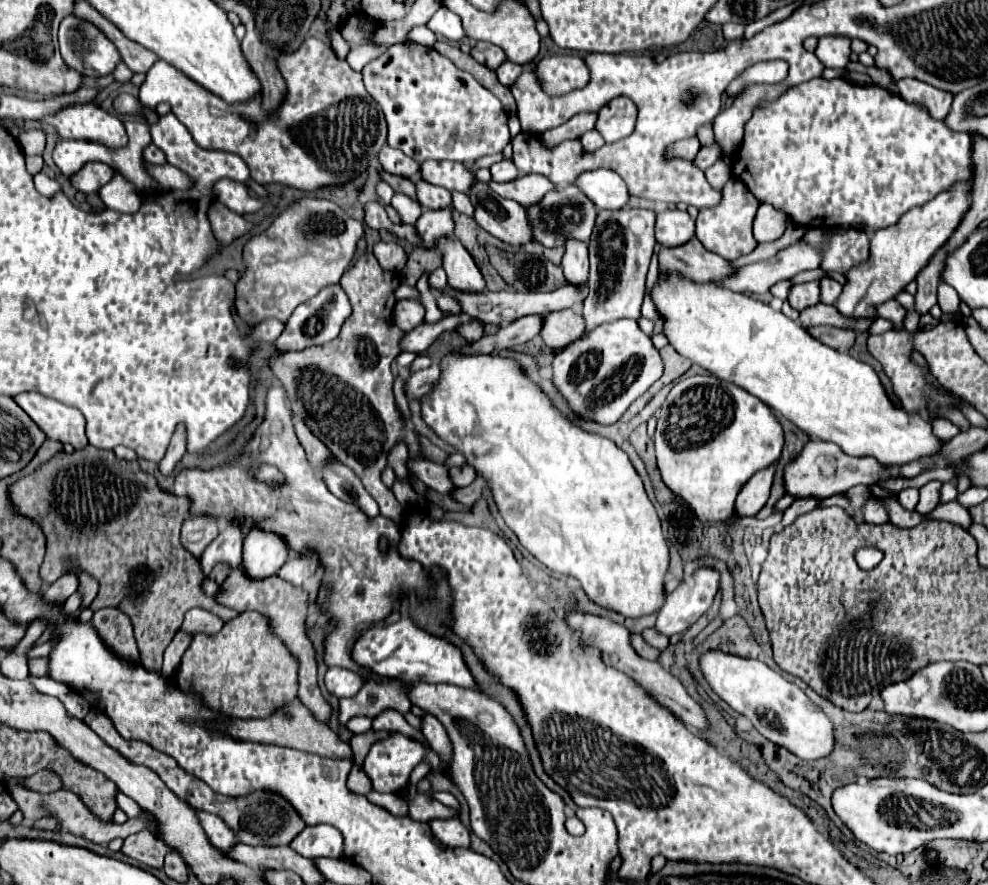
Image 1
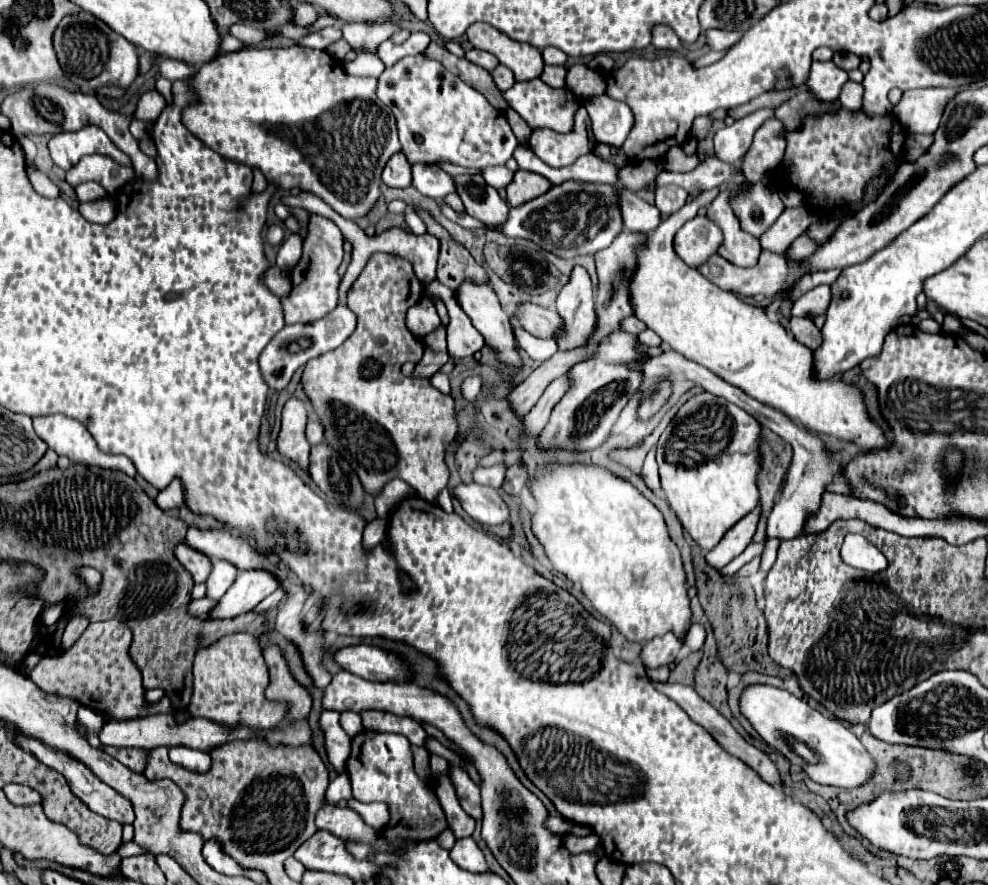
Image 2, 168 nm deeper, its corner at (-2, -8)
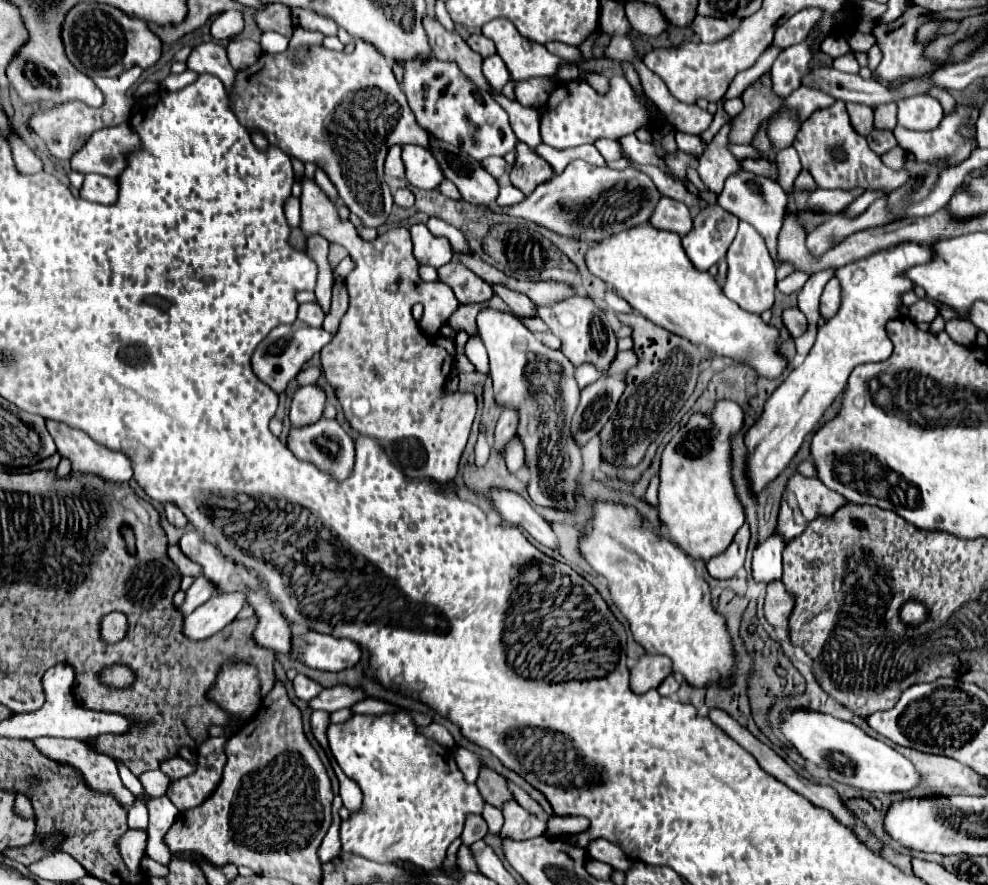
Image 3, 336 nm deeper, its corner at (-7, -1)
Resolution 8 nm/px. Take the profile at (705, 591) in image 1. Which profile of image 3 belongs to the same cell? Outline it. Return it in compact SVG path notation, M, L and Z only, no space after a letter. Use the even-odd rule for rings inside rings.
M645 654L631 668L631 690L635 694L645 694L657 688L669 674L671 674L669 658Z

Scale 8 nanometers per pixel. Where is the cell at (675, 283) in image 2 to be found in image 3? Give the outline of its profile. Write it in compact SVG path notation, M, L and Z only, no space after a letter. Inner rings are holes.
M651 224L621 230L587 250L585 264L591 274L613 286L617 296L657 326L669 328L669 332L677 332L719 356L745 362L765 378L783 374L787 360L775 354L775 338L779 332L759 316L745 312L725 298L721 286L709 272L695 270L681 248L681 236L675 232L657 230Z

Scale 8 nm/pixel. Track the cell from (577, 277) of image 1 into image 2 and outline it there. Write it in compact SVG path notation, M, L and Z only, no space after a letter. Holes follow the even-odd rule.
M584 267L572 269L570 281L558 295L558 313L564 319L564 331L556 335L560 349L572 349L584 345L592 327L596 325L594 313L594 287Z

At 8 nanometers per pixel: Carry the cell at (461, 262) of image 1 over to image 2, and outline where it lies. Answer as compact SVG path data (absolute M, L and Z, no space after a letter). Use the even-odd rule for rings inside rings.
M466 279L464 283L458 285L456 289L456 299L460 303L460 307L464 309L464 313L472 319L472 325L482 333L484 341L492 347L500 351L500 361L508 363L510 367L520 367L520 357L514 349L514 335L512 335L512 325L510 325L510 317L502 311L498 297L494 293L494 289L488 283L474 283L472 279Z

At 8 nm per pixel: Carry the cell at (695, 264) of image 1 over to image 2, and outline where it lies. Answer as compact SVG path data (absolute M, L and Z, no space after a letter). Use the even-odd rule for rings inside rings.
M762 251L762 253L760 253L760 261L758 261L756 267L752 267L752 269L736 267L736 265L728 263L726 259L722 259L720 255L712 255L706 263L702 263L702 265L698 267L698 271L700 271L706 279L712 279L712 283L716 283L720 289L730 291L730 293L740 293L742 297L754 297L754 295L758 295L758 293L762 293L762 295L766 295L766 297L772 297L776 291L788 289L788 287L802 275L798 263L796 263L792 269L788 269L786 255L776 255L776 253L770 253L770 251ZM710 265L720 265L722 275L720 275L720 277L712 277L712 275L710 275Z

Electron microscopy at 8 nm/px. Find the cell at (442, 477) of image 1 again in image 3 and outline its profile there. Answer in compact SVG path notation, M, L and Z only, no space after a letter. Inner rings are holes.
M493 490L493 500L499 510L499 514L511 524L527 530L539 544L547 546L549 550L559 550L559 540L551 526L533 510L531 504L527 504L519 494L509 490Z

